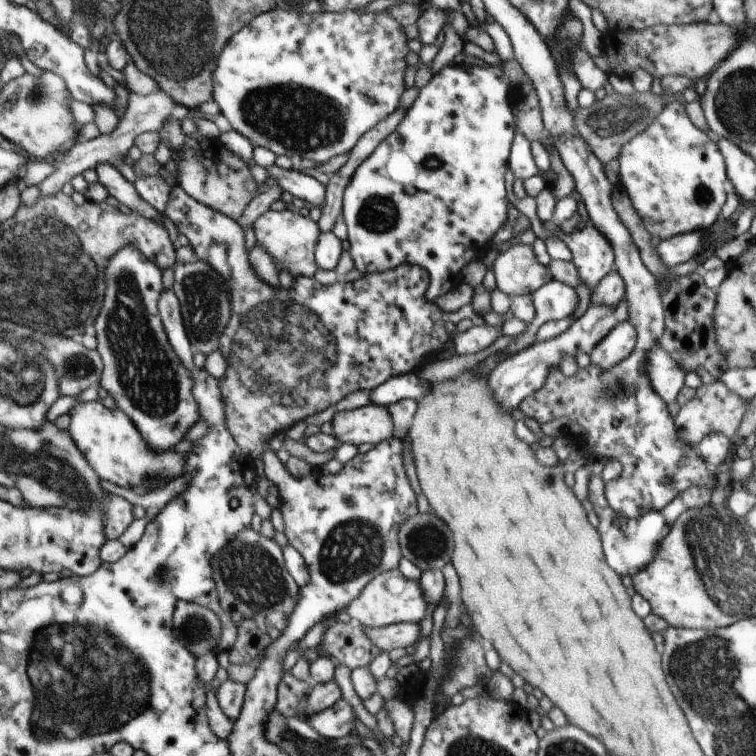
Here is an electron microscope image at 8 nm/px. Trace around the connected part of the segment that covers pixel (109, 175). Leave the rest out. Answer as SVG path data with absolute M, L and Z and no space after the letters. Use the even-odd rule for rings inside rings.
M105 163L99 165L96 169L100 184L109 192L109 197L114 197L117 201L127 205L138 215L144 216L149 220L161 223L163 213L155 208L150 202L147 202L133 183L127 180L123 173L112 164Z

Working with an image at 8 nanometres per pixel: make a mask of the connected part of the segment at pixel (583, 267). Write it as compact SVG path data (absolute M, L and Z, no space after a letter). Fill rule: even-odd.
M591 224L568 234L557 235L570 250L571 260L577 269L580 284L592 288L614 268L614 254L610 242Z

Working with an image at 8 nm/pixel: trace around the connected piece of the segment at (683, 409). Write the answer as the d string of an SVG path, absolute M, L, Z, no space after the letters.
M719 379L708 384L702 384L696 388L691 400L680 405L675 416L679 437L694 450L709 433L721 433L730 440L734 440L735 432L739 429L739 424L747 407L748 402L731 392Z

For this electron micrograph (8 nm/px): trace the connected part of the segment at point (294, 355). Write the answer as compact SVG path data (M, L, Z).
M177 184L170 192L170 199L167 205L165 214L175 224L177 230L184 234L191 245L193 252L209 266L226 282L230 294L230 319L228 325L223 328L221 336L219 336L218 343L220 344L219 352L228 358L229 366L226 368L226 374L218 380L220 393L222 394L222 401L225 413L225 424L228 427L229 434L235 439L237 446L248 457L263 458L268 452L265 450L267 441L274 432L284 432L292 424L306 416L315 414L329 405L335 404L341 400L347 393L354 390L368 390L371 391L379 386L388 378L396 377L399 374L415 372L417 369L423 367L425 364L435 360L435 356L439 354L442 346L448 341L449 335L443 328L443 320L441 320L441 312L425 300L424 292L428 288L428 272L417 265L406 265L403 263L394 269L383 271L382 273L371 273L370 275L363 275L361 279L353 282L339 282L323 286L319 284L313 277L297 277L293 280L291 290L287 291L278 286L277 289L271 288L269 285L262 283L253 272L248 261L248 253L245 251L245 244L243 243L243 228L235 220L221 214L219 211L205 206L194 199L180 184Z

